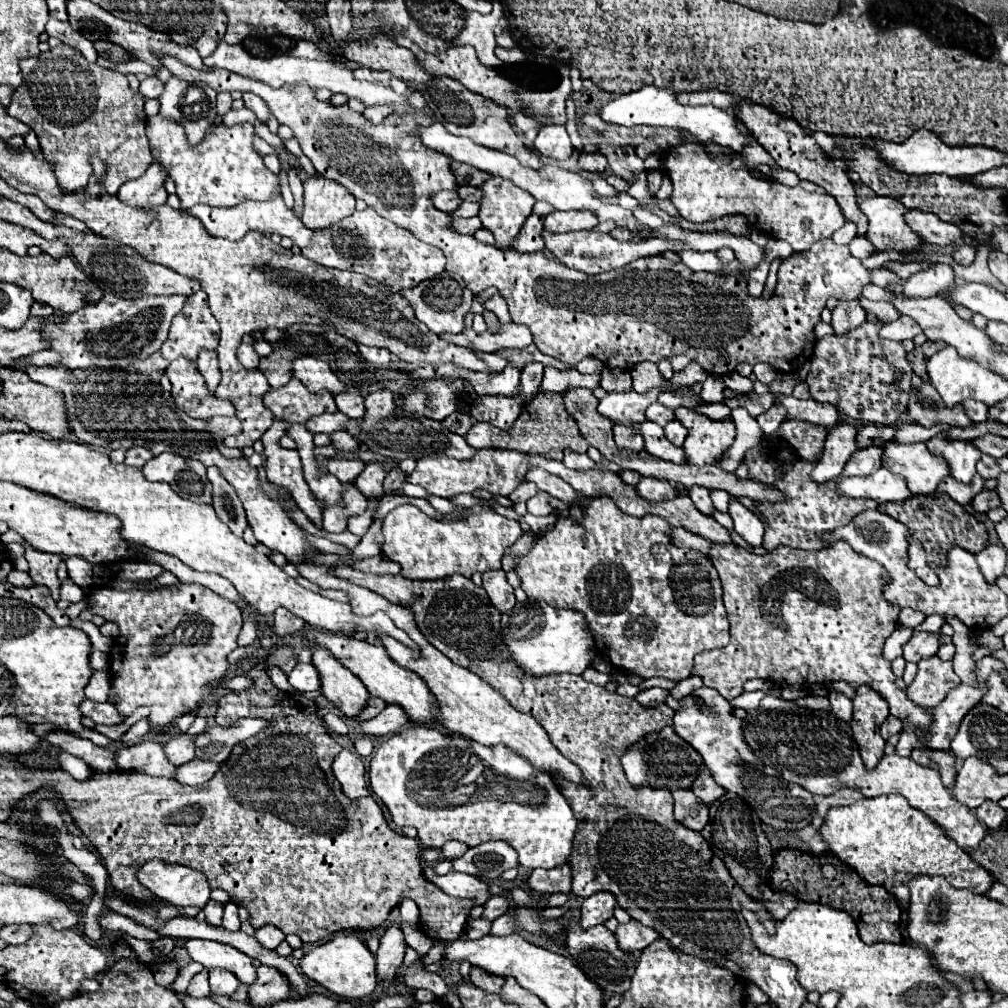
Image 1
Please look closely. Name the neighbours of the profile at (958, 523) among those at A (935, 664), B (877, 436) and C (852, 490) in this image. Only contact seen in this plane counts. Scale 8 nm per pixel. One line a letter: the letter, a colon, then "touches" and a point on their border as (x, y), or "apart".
A: apart
B: apart
C: touches (896, 501)

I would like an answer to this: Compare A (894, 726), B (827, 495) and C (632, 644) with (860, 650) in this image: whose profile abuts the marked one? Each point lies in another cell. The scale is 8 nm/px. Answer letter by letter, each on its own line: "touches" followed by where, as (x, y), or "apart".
A: touches (899, 720)
B: touches (795, 548)
C: touches (726, 615)

